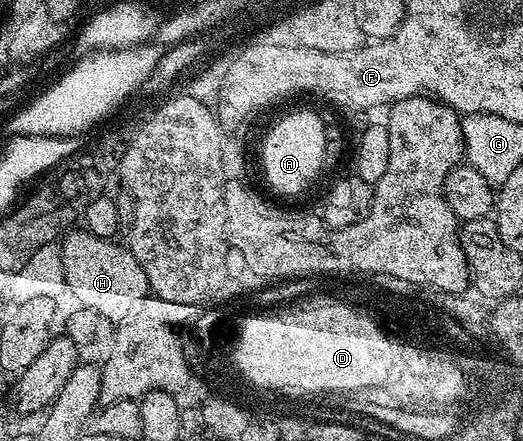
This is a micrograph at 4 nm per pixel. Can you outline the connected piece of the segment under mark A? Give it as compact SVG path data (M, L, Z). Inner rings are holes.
M297 109L294 113L282 112L268 127L267 134L269 137L259 142L259 149L265 153L265 161L259 165L260 172L282 191L282 198L289 199L303 192L320 175L321 168L326 168L327 124L309 109Z

